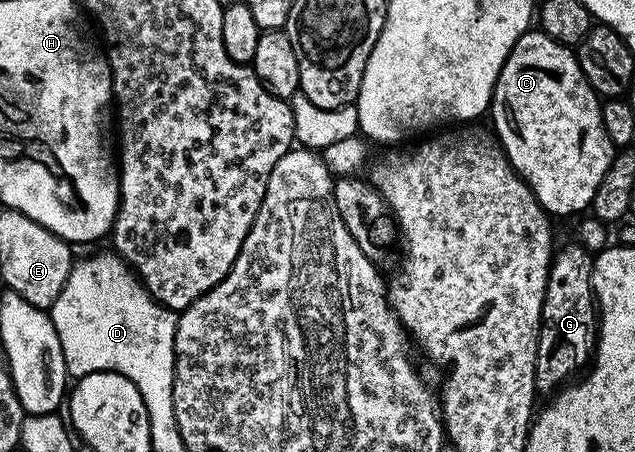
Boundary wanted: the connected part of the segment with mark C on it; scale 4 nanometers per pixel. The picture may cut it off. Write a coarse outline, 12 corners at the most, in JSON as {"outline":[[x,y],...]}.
{"outline":[[531,28],[494,85],[494,130],[547,214],[608,172],[599,95]]}

